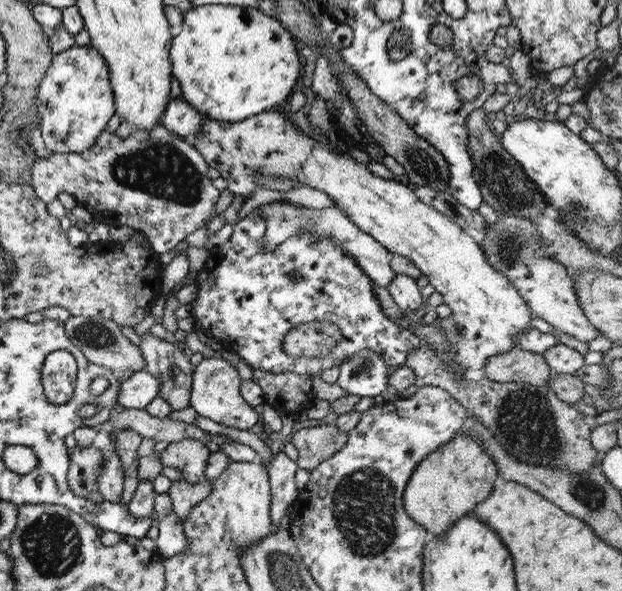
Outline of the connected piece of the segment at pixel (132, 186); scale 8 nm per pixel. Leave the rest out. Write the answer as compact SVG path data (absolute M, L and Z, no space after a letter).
M161 123L153 129L135 129L124 139L115 135L115 131L103 130L93 145L81 154L48 153L47 157L36 157L30 166L30 185L37 198L45 204L53 200L59 193L71 195L78 204L91 207L97 213L105 215L105 223L109 225L125 225L134 231L142 232L157 254L171 251L191 232L203 227L203 222L215 217L215 203L219 191L213 187L206 177L208 166L201 155L187 141L169 133Z

